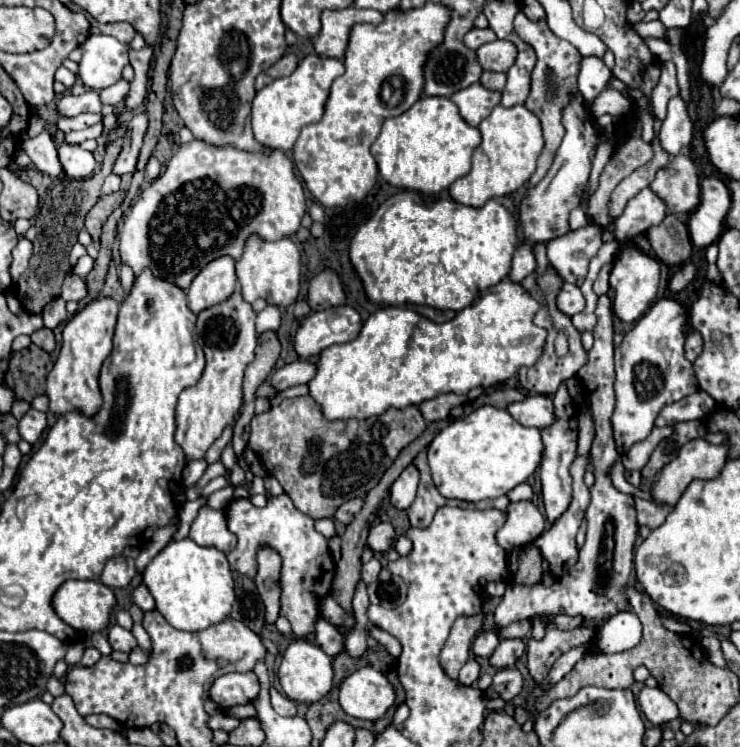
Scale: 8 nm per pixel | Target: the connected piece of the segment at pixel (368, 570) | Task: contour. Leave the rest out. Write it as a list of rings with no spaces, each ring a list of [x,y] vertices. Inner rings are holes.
[[[372,558],[370,562],[366,562],[364,566],[362,566],[362,580],[366,582],[366,584],[370,584],[370,582],[374,582],[376,578],[378,578],[378,574],[380,574],[380,562],[376,560],[376,558]]]

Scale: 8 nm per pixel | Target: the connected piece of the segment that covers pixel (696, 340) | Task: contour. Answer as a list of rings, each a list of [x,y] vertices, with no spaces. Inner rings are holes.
[[[692,332],[686,336],[686,344],[684,344],[684,352],[686,352],[686,358],[690,362],[696,360],[696,356],[702,352],[702,336],[698,332]]]

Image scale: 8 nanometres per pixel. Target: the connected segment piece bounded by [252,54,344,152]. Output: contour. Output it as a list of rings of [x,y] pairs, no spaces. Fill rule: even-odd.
[[[310,54],[298,64],[298,68],[290,76],[278,78],[264,86],[260,92],[256,92],[256,98],[252,102],[254,138],[268,148],[280,148],[284,152],[290,152],[302,126],[318,122],[322,118],[330,86],[342,74],[344,74],[342,60]]]

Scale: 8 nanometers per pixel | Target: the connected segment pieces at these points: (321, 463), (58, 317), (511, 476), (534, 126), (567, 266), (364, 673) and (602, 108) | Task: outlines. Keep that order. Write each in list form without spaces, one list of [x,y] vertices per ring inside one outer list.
[[[300,396],[292,400],[284,400],[278,406],[272,406],[260,416],[252,418],[252,432],[250,432],[250,450],[262,460],[264,468],[270,476],[274,476],[284,492],[292,498],[294,506],[312,516],[312,518],[332,518],[336,508],[356,496],[364,498],[368,490],[372,490],[382,474],[392,466],[396,456],[404,446],[416,440],[426,430],[426,422],[418,410],[418,406],[408,406],[402,410],[390,408],[380,416],[366,418],[366,420],[326,420],[310,396]]]
[[[62,298],[52,300],[48,306],[44,306],[42,320],[46,328],[56,328],[60,322],[64,322],[66,320],[66,302]]]
[[[482,406],[468,414],[466,418],[460,418],[446,426],[428,446],[428,464],[432,472],[434,486],[440,490],[444,498],[454,500],[466,500],[466,502],[480,502],[486,498],[498,498],[508,494],[514,486],[528,480],[528,476],[534,474],[536,466],[542,460],[542,438],[538,428],[526,428],[518,424],[508,410],[500,410],[494,406]]]
[[[522,104],[510,108],[496,106],[490,116],[480,122],[478,130],[482,142],[474,150],[470,172],[450,184],[450,196],[466,206],[484,206],[490,198],[506,196],[522,188],[536,170],[536,160],[544,146],[540,120]]]
[[[588,224],[580,230],[570,230],[568,234],[554,238],[546,246],[550,266],[554,266],[566,282],[580,286],[586,278],[592,256],[602,246],[602,232],[604,228]]]
[[[366,666],[342,682],[340,704],[354,718],[376,720],[394,704],[394,690],[382,672]]]
[[[604,88],[592,102],[590,112],[594,118],[600,118],[604,114],[612,114],[612,116],[624,116],[628,110],[632,108],[632,102],[628,98],[622,96],[622,92],[614,90],[614,88]]]

